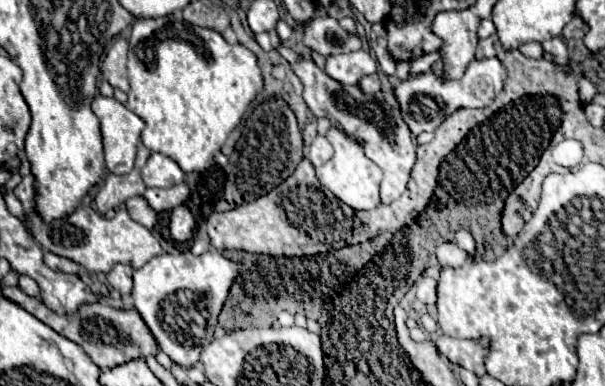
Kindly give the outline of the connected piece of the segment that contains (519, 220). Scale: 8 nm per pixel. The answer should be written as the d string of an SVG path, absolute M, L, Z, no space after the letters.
M539 162L535 170L509 192L501 214L501 228L505 236L519 234L527 222L527 214L533 214L537 210L541 184L549 172L553 172L553 162Z

